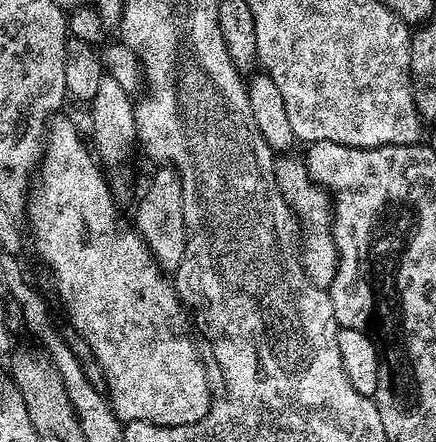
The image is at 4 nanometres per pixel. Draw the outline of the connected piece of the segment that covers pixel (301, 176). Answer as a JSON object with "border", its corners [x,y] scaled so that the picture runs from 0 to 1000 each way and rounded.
{"border":[[[690,353],[647,355],[631,362],[633,410],[640,428],[651,437],[651,450],[667,475],[679,484],[688,509],[700,520],[704,543],[704,566],[700,570],[700,593],[704,597],[704,622],[716,638],[741,649],[775,618],[780,609],[780,581],[775,590],[775,554],[766,548],[766,482],[761,471],[761,448],[741,421],[718,410],[711,389],[702,382],[702,367]]]}

